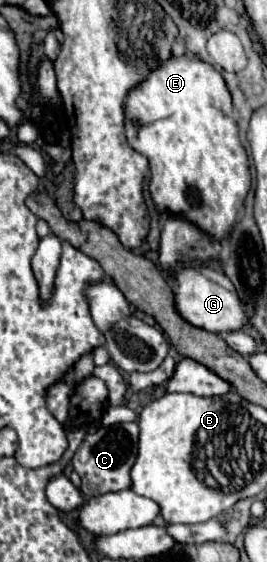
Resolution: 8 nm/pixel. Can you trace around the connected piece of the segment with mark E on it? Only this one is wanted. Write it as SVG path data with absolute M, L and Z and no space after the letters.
M187 53L161 61L125 97L127 141L149 159L149 191L157 209L181 215L217 239L235 223L251 185L247 153L231 115L233 103L223 75Z

